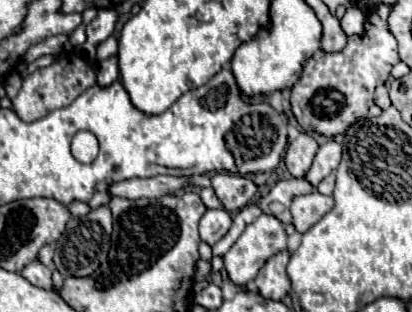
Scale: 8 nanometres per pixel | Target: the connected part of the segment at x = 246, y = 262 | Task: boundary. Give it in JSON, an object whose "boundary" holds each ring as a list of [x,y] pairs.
{"boundary":[[[261,214],[255,222],[251,222],[243,234],[239,236],[239,240],[229,248],[229,252],[223,256],[223,262],[225,262],[225,270],[231,278],[231,282],[239,284],[239,286],[245,286],[247,282],[251,282],[257,272],[261,270],[261,266],[277,252],[285,250],[287,248],[287,234],[285,234],[285,226],[281,220],[275,220],[275,216],[267,216],[267,214]]]}

